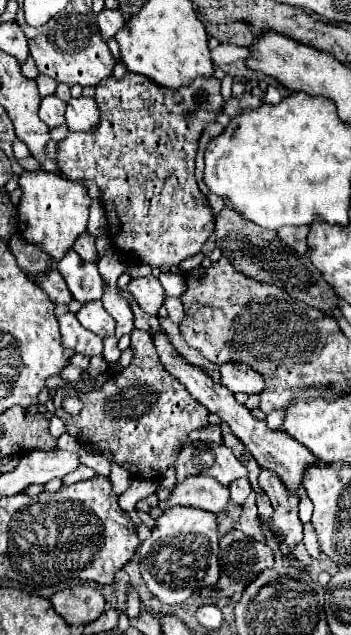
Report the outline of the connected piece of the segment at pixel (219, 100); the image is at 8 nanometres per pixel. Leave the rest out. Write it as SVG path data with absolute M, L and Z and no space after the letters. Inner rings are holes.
M128 72L122 80L116 80L114 76L100 80L94 98L100 110L100 124L92 128L92 132L68 132L68 136L58 142L56 164L60 172L78 184L82 180L98 184L112 248L116 248L124 260L160 268L180 264L184 258L194 256L214 228L212 210L206 206L194 178L194 158L204 126L216 120L216 112L224 104L220 80L214 76L202 76L188 86L172 90L142 74Z

